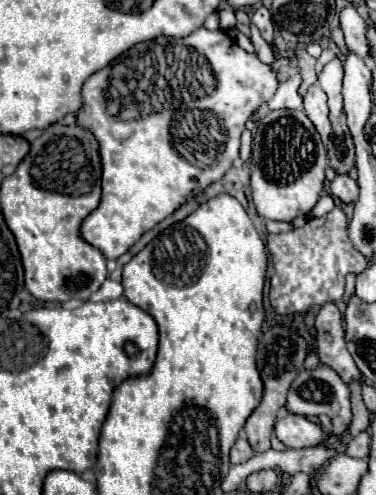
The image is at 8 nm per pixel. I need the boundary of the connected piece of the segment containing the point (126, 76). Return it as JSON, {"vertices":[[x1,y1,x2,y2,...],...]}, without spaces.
{"vertices":[[205,27,183,39,157,37,149,43,139,43,93,73,83,85,79,123,89,127,101,143,103,195,99,207,81,223,81,237,107,259,119,259,127,253,143,233,173,215,179,205,203,193,233,167,239,159,245,123,263,103,273,99,279,85,275,69,263,63,257,53,241,49,227,31,209,31]]}

